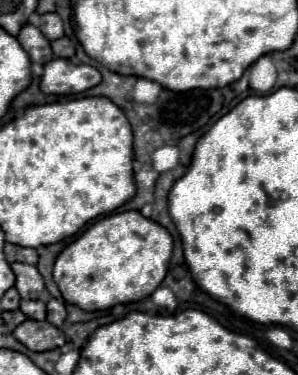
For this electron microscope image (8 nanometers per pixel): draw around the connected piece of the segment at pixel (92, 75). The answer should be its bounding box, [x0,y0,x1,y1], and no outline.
[40,58,100,94]

